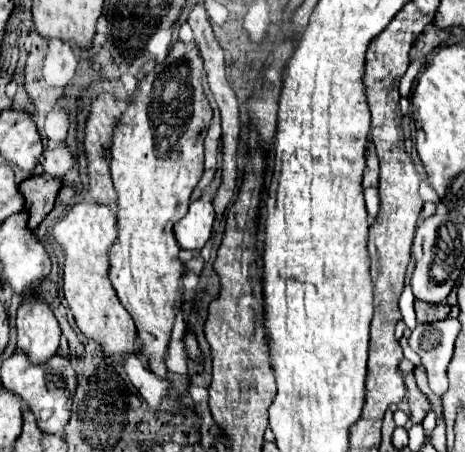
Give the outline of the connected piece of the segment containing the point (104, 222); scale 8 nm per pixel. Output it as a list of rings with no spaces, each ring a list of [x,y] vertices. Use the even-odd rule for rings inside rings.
[[[80,202],[52,228],[52,238],[64,250],[64,296],[76,326],[86,338],[100,342],[106,356],[136,352],[136,326],[128,310],[118,302],[108,280],[108,246],[116,238],[116,214],[110,206]]]

